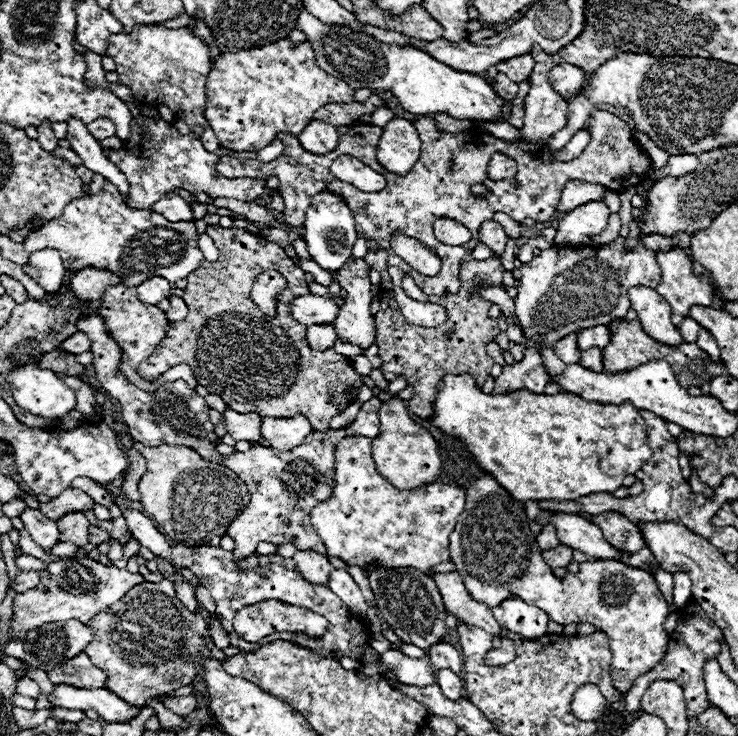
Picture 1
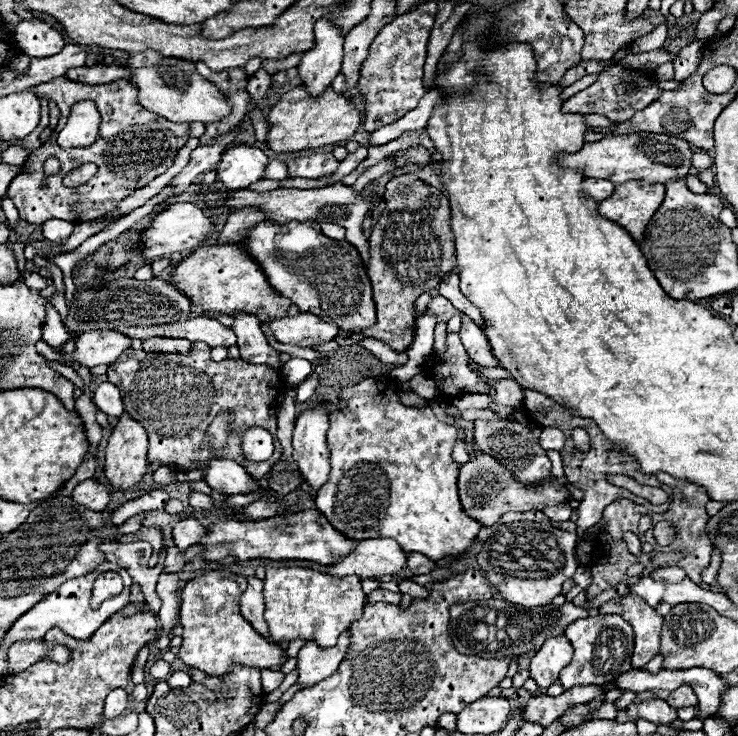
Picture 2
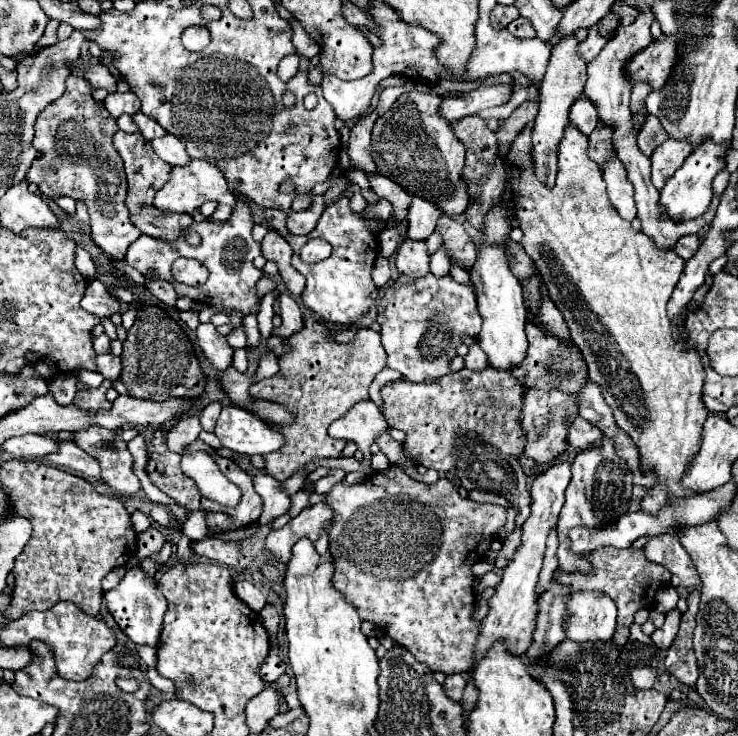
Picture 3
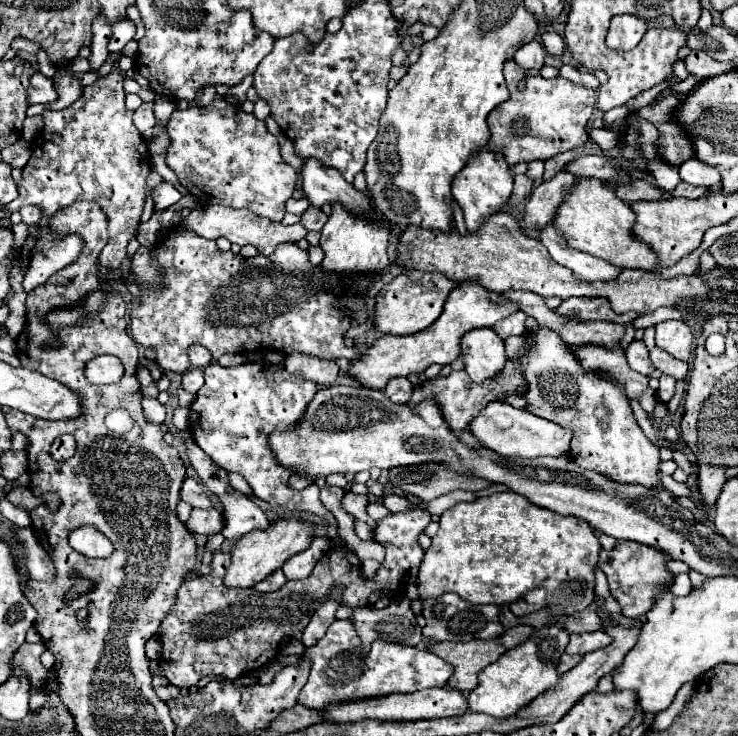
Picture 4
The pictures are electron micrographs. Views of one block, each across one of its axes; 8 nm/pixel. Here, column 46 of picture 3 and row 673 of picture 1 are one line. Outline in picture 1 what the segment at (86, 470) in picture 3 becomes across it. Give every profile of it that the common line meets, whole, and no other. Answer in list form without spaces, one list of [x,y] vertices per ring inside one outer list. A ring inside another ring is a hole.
[[[434,644],[430,650],[428,650],[428,656],[430,656],[430,664],[436,668],[436,670],[442,670],[442,668],[450,668],[454,674],[462,676],[464,674],[464,662],[462,662],[462,656],[460,652],[452,646],[452,644]]]

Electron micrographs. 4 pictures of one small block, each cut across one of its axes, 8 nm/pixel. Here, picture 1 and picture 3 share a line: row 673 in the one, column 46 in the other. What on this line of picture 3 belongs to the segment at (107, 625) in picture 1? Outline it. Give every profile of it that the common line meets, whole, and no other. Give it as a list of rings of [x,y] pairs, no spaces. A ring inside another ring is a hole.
[[[70,76],[66,80],[66,92],[62,98],[48,104],[46,110],[40,112],[36,126],[34,126],[34,148],[38,150],[38,156],[34,158],[26,180],[36,182],[40,186],[40,192],[48,196],[50,200],[58,200],[62,196],[68,196],[76,202],[84,202],[88,206],[90,214],[90,226],[92,226],[92,240],[102,248],[104,254],[108,254],[112,260],[122,260],[126,256],[128,246],[138,240],[142,234],[132,222],[126,208],[126,194],[128,194],[128,180],[122,166],[122,158],[112,146],[112,136],[118,130],[116,120],[110,116],[110,112],[104,108],[102,102],[94,102],[90,84],[84,78]]]

